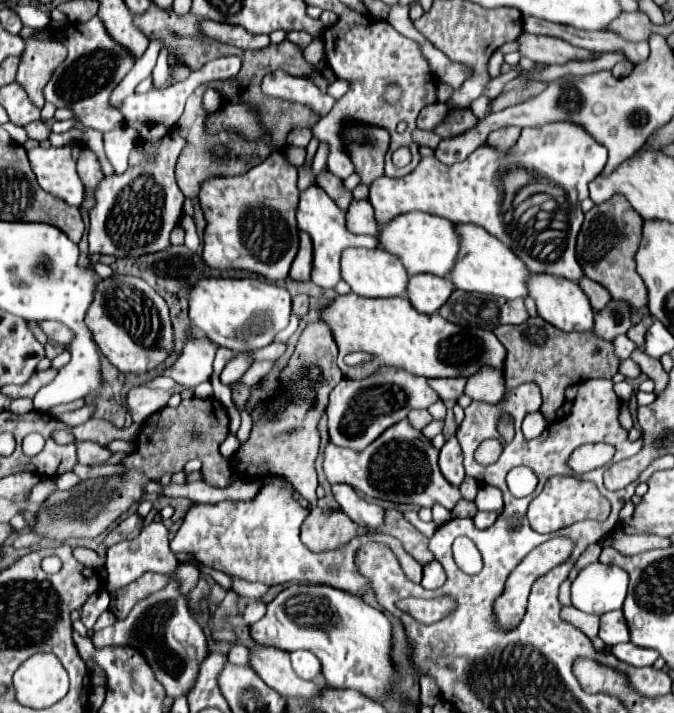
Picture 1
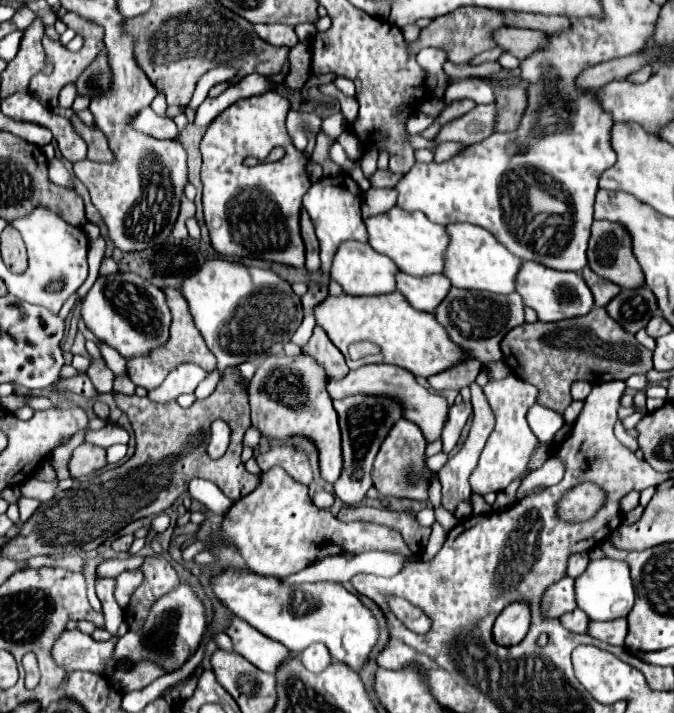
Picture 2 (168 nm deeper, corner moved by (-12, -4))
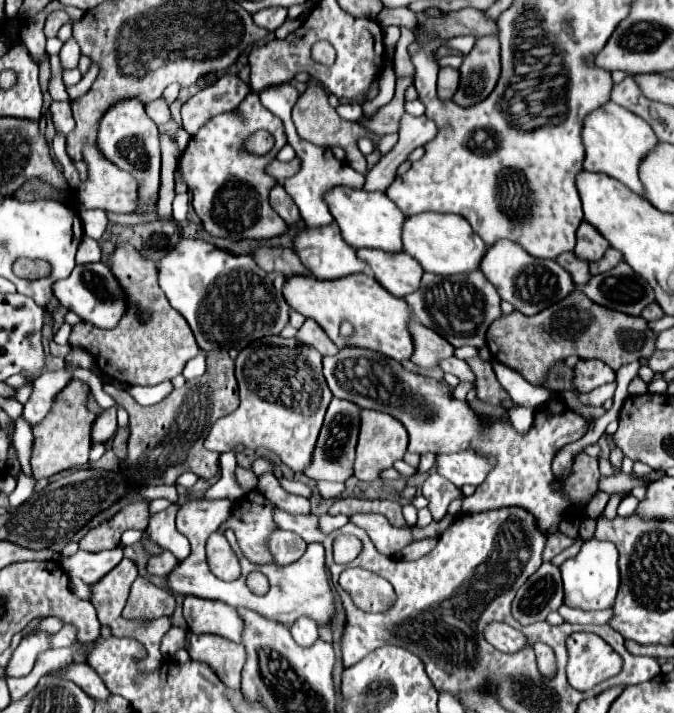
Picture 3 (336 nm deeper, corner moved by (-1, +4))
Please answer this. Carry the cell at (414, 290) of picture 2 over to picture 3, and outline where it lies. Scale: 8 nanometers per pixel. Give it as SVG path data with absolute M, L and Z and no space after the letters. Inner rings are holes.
M365 247L365 249L357 249L357 257L365 259L377 283L395 297L403 297L419 289L423 269L411 255L407 253L389 255L385 251Z

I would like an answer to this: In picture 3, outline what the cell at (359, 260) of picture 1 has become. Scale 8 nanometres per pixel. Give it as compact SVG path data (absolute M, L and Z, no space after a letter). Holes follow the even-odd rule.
M329 223L325 227L305 227L301 229L293 239L293 251L299 255L301 263L317 277L317 279L339 279L351 273L365 271L365 263L355 255L355 249L349 247L341 233L337 223Z

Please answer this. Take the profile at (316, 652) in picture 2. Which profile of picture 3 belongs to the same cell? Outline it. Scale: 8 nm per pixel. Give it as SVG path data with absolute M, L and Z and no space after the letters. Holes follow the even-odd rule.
M301 617L301 619L297 619L297 623L291 625L291 635L301 647L309 647L319 639L317 623L313 623L313 619Z

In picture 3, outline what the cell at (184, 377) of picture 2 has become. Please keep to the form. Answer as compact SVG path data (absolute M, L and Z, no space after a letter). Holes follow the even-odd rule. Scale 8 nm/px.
M163 381L163 383L153 385L153 387L125 387L125 391L139 405L155 405L155 403L163 401L173 391L173 385L171 385L171 381Z

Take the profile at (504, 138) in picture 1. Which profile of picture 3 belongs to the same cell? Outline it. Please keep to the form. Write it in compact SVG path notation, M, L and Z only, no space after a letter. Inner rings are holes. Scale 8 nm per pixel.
M495 35L477 37L475 47L471 49L469 55L463 57L463 63L459 67L461 81L459 81L459 89L453 95L453 101L457 105L469 107L485 99L497 85L499 71L501 71L501 63L499 63L497 37Z

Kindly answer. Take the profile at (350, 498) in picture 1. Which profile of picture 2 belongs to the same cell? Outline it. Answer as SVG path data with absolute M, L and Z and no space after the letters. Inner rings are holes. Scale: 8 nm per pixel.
M348 395L344 399L336 399L334 409L340 421L342 457L344 457L344 469L340 479L334 483L334 493L346 505L358 505L366 497L366 491L372 487L370 479L372 461L392 425L404 417L404 405L398 399L386 395Z

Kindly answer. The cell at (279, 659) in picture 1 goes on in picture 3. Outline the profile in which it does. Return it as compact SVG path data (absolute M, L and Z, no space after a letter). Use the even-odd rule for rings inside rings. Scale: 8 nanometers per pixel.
M187 595L183 601L183 617L193 633L213 633L241 643L243 621L237 611L221 601L209 601Z

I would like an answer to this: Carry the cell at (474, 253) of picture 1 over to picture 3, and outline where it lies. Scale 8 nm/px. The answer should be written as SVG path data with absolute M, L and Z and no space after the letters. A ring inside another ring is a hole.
M419 213L405 217L401 241L403 241L403 251L415 257L421 263L423 271L437 275L455 275L479 269L481 257L485 255L487 249L487 245L471 229L467 219L451 213Z

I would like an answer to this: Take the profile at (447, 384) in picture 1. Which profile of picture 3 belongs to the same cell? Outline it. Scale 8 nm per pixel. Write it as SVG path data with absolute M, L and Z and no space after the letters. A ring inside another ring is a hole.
M415 319L409 321L409 331L413 335L413 355L411 361L419 367L435 367L439 359L453 355L453 345L449 345L441 335L429 331L429 327L421 327Z

